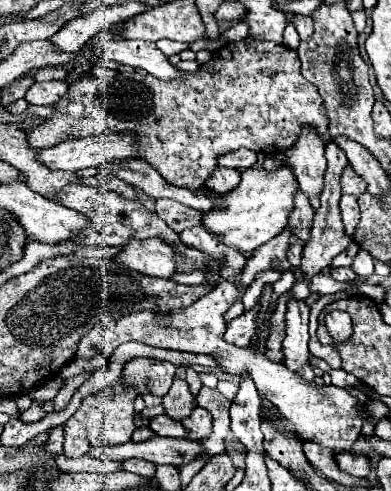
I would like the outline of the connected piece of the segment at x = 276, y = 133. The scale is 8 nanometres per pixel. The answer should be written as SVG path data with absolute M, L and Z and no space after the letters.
M251 37L227 43L213 51L213 57L201 65L195 73L185 73L185 81L161 81L149 73L119 73L111 81L97 77L85 77L69 87L69 93L57 103L57 113L49 117L43 125L27 131L27 137L35 149L53 147L67 137L89 137L105 131L133 131L141 143L141 155L161 177L177 187L201 189L205 179L217 169L217 157L239 147L253 145L255 153L277 153L287 149L301 125L313 123L321 133L323 141L329 143L331 137L325 135L327 113L321 103L317 89L307 85L301 75L301 61L297 53L285 45L273 45L267 41L253 41Z

